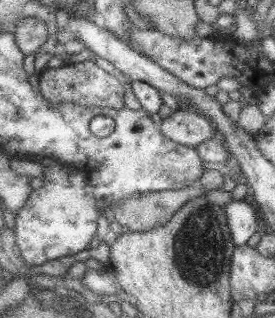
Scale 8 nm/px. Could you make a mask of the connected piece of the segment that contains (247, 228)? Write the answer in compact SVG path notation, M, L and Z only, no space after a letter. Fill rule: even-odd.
M250 199L230 201L223 204L227 225L235 246L245 244L251 234L256 233L256 214Z

